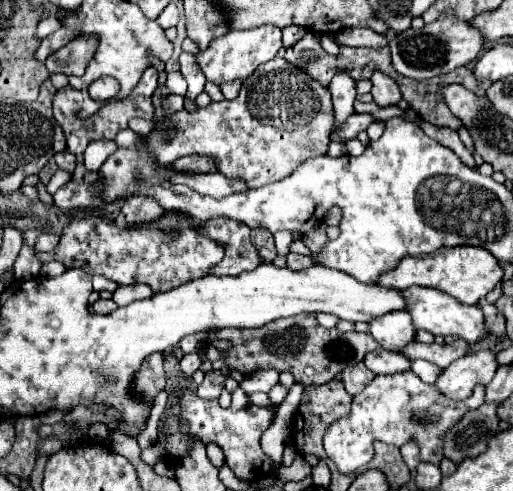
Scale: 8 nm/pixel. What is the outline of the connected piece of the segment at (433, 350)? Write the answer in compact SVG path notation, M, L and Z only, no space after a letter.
M456 340L456 344L422 344L422 342L414 342L408 344L408 348L404 348L404 356L410 360L422 358L428 360L440 368L448 368L448 364L452 364L454 360L462 358L464 354L468 354L470 344L464 340Z

